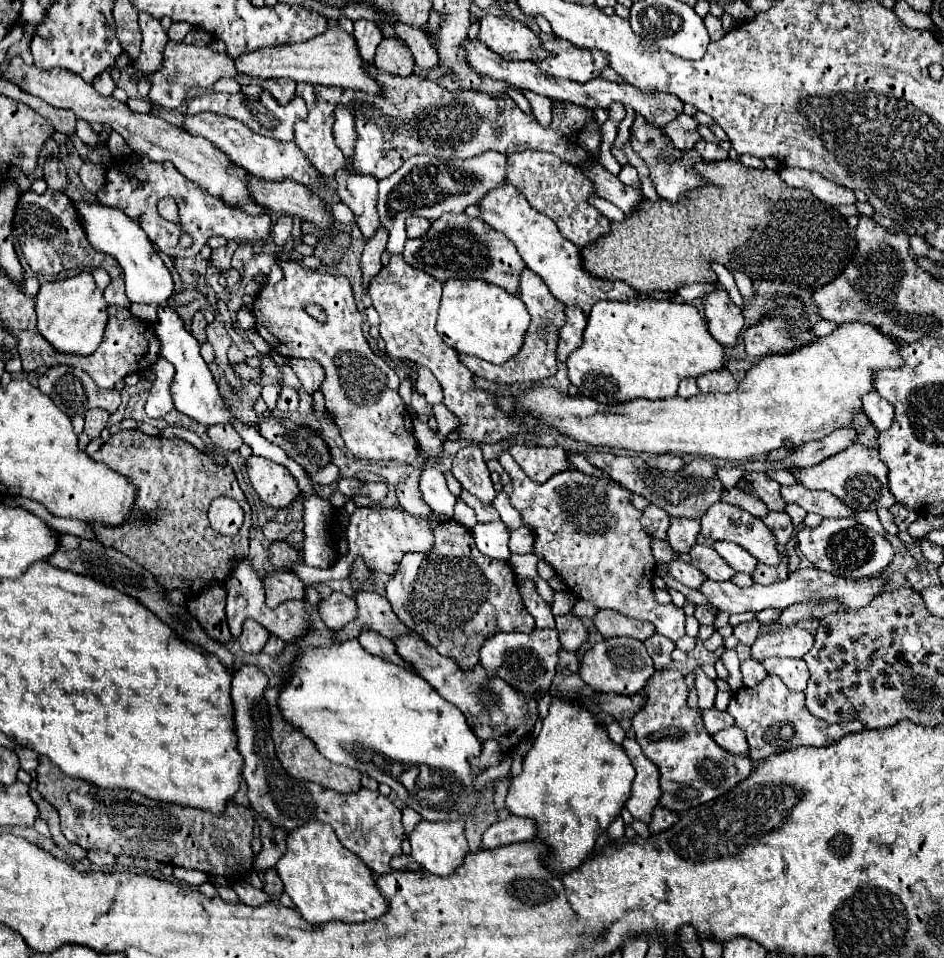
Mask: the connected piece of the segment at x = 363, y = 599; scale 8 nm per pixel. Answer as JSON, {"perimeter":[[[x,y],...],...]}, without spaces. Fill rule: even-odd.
{"perimeter":[[[358,591],[352,595],[352,599],[358,605],[358,617],[348,623],[346,627],[334,631],[334,639],[348,641],[358,639],[362,627],[370,627],[374,631],[382,631],[382,635],[388,635],[388,639],[396,639],[410,629],[402,627],[402,621],[394,617],[394,611],[386,597],[374,593],[374,591]]]}

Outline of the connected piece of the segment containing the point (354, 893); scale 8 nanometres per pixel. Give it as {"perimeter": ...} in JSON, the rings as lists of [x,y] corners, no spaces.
{"perimeter":[[[312,821],[290,831],[286,837],[286,851],[274,865],[274,871],[284,883],[284,891],[296,903],[298,913],[308,923],[328,923],[332,919],[362,923],[378,919],[388,911],[388,903],[372,879],[372,871],[358,855],[346,851],[346,847],[338,843],[330,825]]]}

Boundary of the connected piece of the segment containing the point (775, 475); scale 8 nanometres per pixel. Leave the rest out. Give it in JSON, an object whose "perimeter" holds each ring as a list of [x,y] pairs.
{"perimeter":[[[770,469],[766,475],[768,475],[770,479],[774,479],[774,481],[778,481],[780,485],[794,485],[794,483],[796,483],[794,475],[792,475],[788,469]]]}

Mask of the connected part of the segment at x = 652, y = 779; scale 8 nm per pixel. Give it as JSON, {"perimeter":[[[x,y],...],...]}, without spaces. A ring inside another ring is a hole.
{"perimeter":[[[624,739],[622,749],[632,761],[632,767],[636,769],[636,777],[632,781],[632,797],[626,803],[626,809],[632,813],[634,819],[642,823],[650,823],[652,811],[658,805],[662,791],[660,791],[660,771],[658,767],[642,755],[642,749],[638,747],[638,741]]]}

